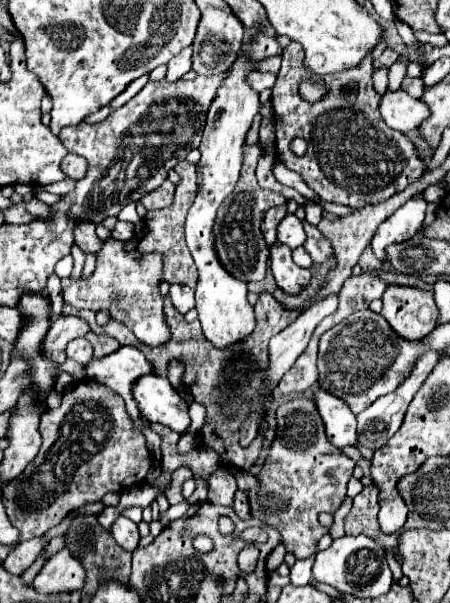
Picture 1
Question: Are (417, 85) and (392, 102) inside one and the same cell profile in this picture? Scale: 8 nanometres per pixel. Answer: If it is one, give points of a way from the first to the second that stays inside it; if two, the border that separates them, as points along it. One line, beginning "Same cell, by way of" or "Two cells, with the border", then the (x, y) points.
Two cells, with the border (400, 88), (403, 91), (405, 91), (405, 93), (408, 93), (411, 97), (416, 97), (417, 99), (421, 98)

